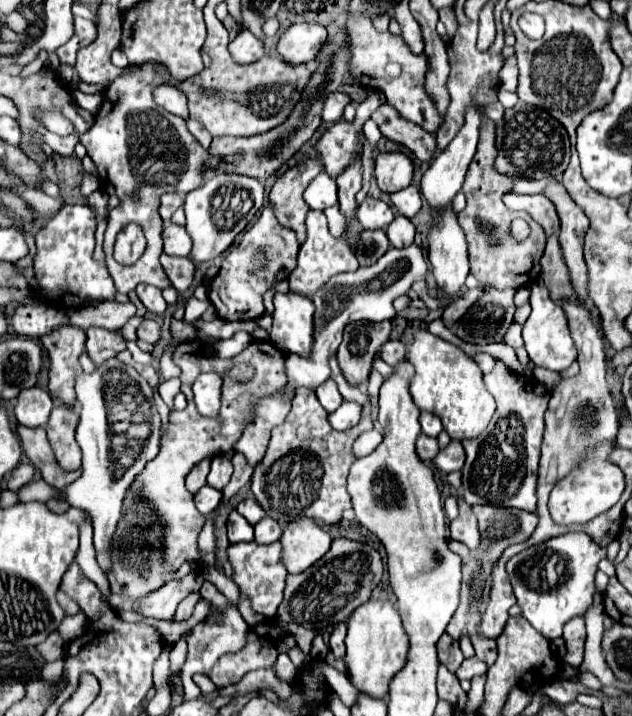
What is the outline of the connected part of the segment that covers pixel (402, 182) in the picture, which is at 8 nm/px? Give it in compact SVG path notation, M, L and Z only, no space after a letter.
M388 151L376 157L376 181L384 193L396 193L412 181L412 161L402 151Z

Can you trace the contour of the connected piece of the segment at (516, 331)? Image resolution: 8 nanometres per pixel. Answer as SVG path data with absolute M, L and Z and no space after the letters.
M512 323L510 329L508 329L508 333L506 333L506 337L504 337L504 341L506 341L506 345L510 345L510 347L520 347L520 345L524 345L524 341L522 341L522 325L520 325L520 323Z

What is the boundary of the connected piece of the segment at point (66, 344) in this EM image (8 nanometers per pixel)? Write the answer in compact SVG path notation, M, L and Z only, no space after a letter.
M66 325L40 337L40 341L50 357L50 393L56 395L60 403L76 405L74 377L82 373L78 357L84 353L86 333L74 325Z

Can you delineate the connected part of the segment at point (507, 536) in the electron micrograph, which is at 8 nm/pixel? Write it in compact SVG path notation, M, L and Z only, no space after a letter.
M474 505L474 515L478 519L478 527L482 533L482 545L472 551L466 545L458 543L458 541L448 541L448 547L458 553L462 557L462 593L460 593L460 605L454 613L454 617L450 619L446 633L452 639L460 639L464 633L472 635L472 645L476 649L476 657L482 659L488 667L496 661L496 640L478 639L476 629L479 629L481 616L484 614L488 603L488 591L490 591L490 571L494 561L502 555L502 551L512 545L512 543L520 543L526 541L536 525L538 525L538 515L536 513L528 513L528 511L520 511L520 509L506 509L506 507L488 507L488 505Z

